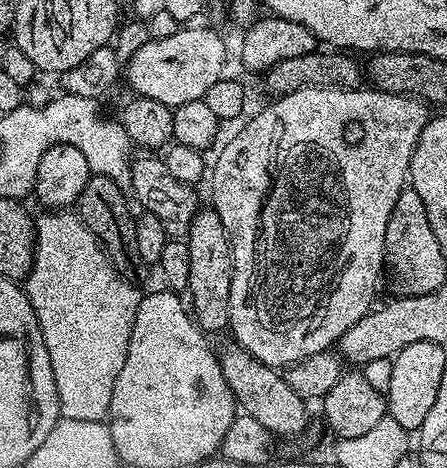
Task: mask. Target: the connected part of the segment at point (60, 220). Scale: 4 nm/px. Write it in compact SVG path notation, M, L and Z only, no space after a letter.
M47 211L42 214L43 218L38 218L37 232L35 235L35 262L31 268L31 273L25 278L25 292L31 301L33 311L37 315L37 323L43 332L45 347L49 351L49 363L53 367L53 379L57 383L57 399L59 400L60 418L68 417L69 419L89 419L90 421L103 421L110 414L111 400L113 399L113 383L117 383L117 375L121 375L121 367L125 367L125 355L129 351L129 343L133 335L133 323L137 319L137 307L141 300L139 285L126 281L115 269L115 265L107 258L107 253L85 227L85 223L80 217L71 211Z

